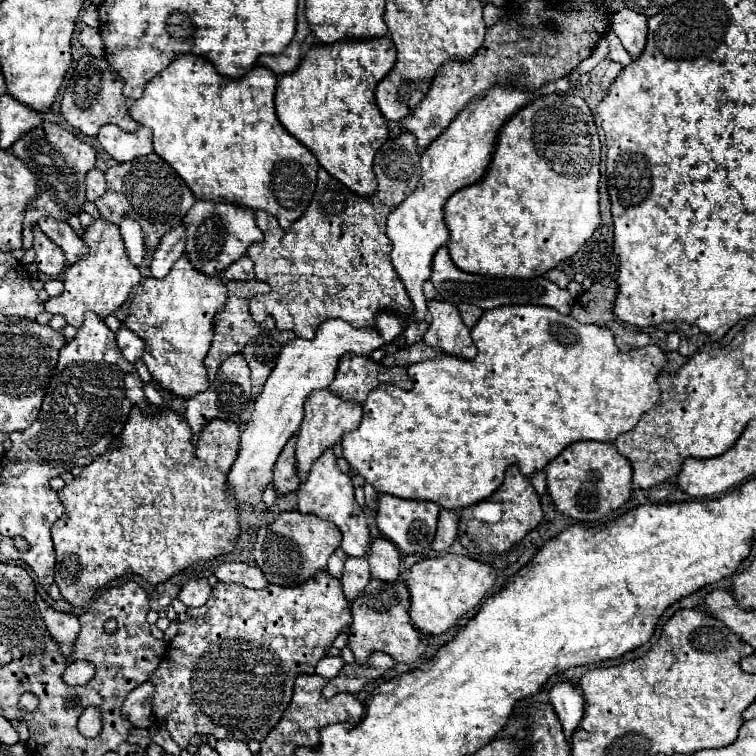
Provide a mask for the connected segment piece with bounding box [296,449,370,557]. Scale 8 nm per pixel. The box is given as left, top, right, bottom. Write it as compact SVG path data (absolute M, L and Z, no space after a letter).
M326 449L312 465L308 477L296 489L296 501L300 513L314 513L320 519L332 521L342 531L342 551L350 557L364 557L370 547L370 529L364 511L354 499L352 479L336 467L336 455L332 449Z

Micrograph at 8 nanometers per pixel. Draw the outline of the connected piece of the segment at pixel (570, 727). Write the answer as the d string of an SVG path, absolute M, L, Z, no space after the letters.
M558 681L550 689L550 703L564 727L564 735L570 741L572 731L578 727L578 721L584 715L584 699L570 681Z

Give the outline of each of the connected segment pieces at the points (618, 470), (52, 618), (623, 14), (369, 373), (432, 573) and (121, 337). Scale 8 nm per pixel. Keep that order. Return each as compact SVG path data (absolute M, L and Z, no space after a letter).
M576 441L568 445L548 463L546 479L556 509L584 523L610 515L632 495L632 467L628 459L618 453L616 445L602 441Z
M36 595L36 603L38 603L40 615L42 615L50 635L62 645L64 655L68 655L70 649L72 649L72 643L74 643L74 639L76 639L76 635L80 631L78 617L72 615L72 613L62 613L62 611L52 609L40 595Z
M622 9L614 15L612 19L612 31L618 35L622 41L624 49L634 57L638 57L644 51L646 45L646 17L632 11L632 9Z
M346 353L338 363L338 373L330 389L346 401L364 403L368 391L372 391L380 383L390 383L400 389L412 389L412 381L404 367L386 367L366 355Z
M444 553L440 557L416 563L406 579L406 587L410 591L410 619L414 627L418 627L426 635L444 633L456 623L458 617L480 603L480 599L492 587L494 577L496 573L490 565L474 561L466 555Z
M124 323L116 331L116 341L120 345L120 351L124 353L124 357L130 363L134 363L136 359L142 357L142 353L144 353L144 341L140 337L136 337L136 333L130 331Z

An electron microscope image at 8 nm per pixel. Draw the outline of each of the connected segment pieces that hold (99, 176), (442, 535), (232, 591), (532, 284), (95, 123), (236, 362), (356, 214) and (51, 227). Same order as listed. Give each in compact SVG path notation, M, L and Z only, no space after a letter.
M94 167L86 173L86 197L88 201L94 201L98 199L102 193L106 191L106 183L104 183L104 173Z
M440 509L440 517L438 517L438 531L436 531L436 539L432 543L434 551L444 551L448 549L458 535L458 513L452 509Z
M326 569L318 571L314 577L308 579L308 583L302 583L298 587L268 585L264 589L248 589L248 587L236 585L236 583L218 583L212 589L212 597L208 599L206 607L208 607L206 615L202 615L198 619L188 619L184 623L178 623L178 633L170 641L170 647L168 647L166 657L162 659L160 667L152 673L152 679L150 679L154 683L154 687L156 687L154 697L152 697L154 715L158 717L158 721L162 721L166 725L166 729L170 731L172 739L180 745L180 749L186 749L188 743L190 743L190 739L194 735L206 735L206 733L212 733L216 739L240 739L240 741L256 739L256 741L262 741L266 737L266 733L280 721L284 709L288 707L288 703L292 699L292 689L294 689L296 675L300 675L300 673L314 673L316 663L326 655L326 649L332 645L332 641L336 639L336 635L340 631L344 631L352 623L352 617L350 617L350 601L344 597L342 583L340 583L340 579L332 577Z
M440 247L440 251L432 259L432 283L438 291L438 295L444 301L450 301L454 305L460 303L472 303L482 309L494 309L502 305L546 305L556 309L562 315L570 315L572 309L572 295L566 289L560 289L554 281L550 281L546 275L534 277L534 279L496 279L488 275L474 275L458 269L448 253L448 247Z
M84 55L72 71L72 77L62 97L60 111L64 119L84 135L92 135L92 137L98 135L98 129L106 123L114 123L124 131L136 131L138 123L128 115L122 87L124 87L124 79L120 79L120 75L108 65L104 57Z
M234 353L218 367L216 379L210 383L210 387L206 391L198 393L198 395L192 395L186 401L186 415L184 417L188 421L192 437L196 439L196 435L202 431L202 427L210 419L218 417L218 419L228 419L228 421L242 425L252 417L252 411L254 411L254 399L252 399L252 393L250 393L250 367L242 359L240 353Z
M392 135L392 137L388 137L388 139L386 139L386 143L384 143L384 145L382 145L382 147L380 147L380 149L378 149L378 153L376 153L376 173L378 173L378 191L376 191L376 193L374 193L374 195L368 195L368 197L360 197L360 195L356 195L356 193L352 193L352 191L350 191L350 189L348 189L348 187L344 187L344 185L342 185L342 183L340 183L340 181L338 181L338 179L334 179L334 177L332 177L332 175L328 175L328 173L324 173L324 169L322 169L322 167L320 167L320 169L318 169L318 185L316 185L316 193L314 193L314 197L312 197L312 201L310 201L310 205L308 205L308 209L306 209L306 211L304 211L304 215L302 215L302 217L300 217L300 219L298 219L298 221L296 221L296 223L292 223L292 227L290 227L290 229L282 229L282 227L280 227L280 225L278 225L278 223L276 223L276 219L274 219L274 217L272 217L272 215L270 215L270 213L266 213L266 211L260 211L260 209L258 209L258 211L254 211L254 215L256 215L256 223L258 223L258 227L260 227L260 229L262 229L262 233L264 233L264 241L260 241L260 243L254 243L254 245L252 245L252 247L250 247L250 249L248 249L248 257L250 257L250 259L252 259L252 261L254 261L254 265L256 265L256 279L258 279L258 281L264 281L264 283L268 283L268 285L270 285L270 287L272 287L272 291L270 291L270 293L267 293L267 294L257 294L257 295L255 295L255 296L253 296L253 297L252 297L252 298L251 298L251 299L250 299L250 300L249 300L249 311L250 311L250 301L260 301L260 299L262 299L262 297L264 297L264 303L266 303L266 311L268 311L268 313L270 313L270 315L272 315L272 317L274 317L274 319L276 319L276 327L278 327L278 329L292 329L292 331L294 331L294 333L296 333L296 335L298 335L298 337L304 337L304 339L312 339L312 337L314 337L314 331L316 331L316 327L318 327L318 325L320 325L320 323L322 323L322 321L326 321L326 319L330 319L330 317L338 317L338 319L344 319L344 321L346 321L346 323L350 323L350 325L352 325L352 327L354 327L354 329L364 329L364 327L372 327L372 325L374 325L374 315L376 315L376 313L378 313L378 311L382 311L382 309L390 309L390 311L398 311L398 313L410 313L410 309L412 309L412 303L410 303L410 299L408 299L408 293L406 293L406 289L404 289L404 285L402 285L402 281L400 281L400 279L398 279L398 273L396 273L396 271L394 271L394 265L392 265L392 261L390 261L390 251L392 251L392 243L390 243L390 239L388 239L388 237L386 237L386 217L388 217L388 215L390 215L390 213L392 213L392 209L396 209L396 205L398 205L398 203L400 203L400 201L404 201L404 199L406 199L406 197L408 197L408 195L410 195L410 193L412 193L412 191L414 191L414 189L416 189L416 183L418 183L418 177L420 177L420 175L406 175L406 173L396 173L396 157L394 157L394 135Z
M42 217L38 221L38 227L56 243L62 247L68 263L76 263L76 259L80 259L80 255L84 255L86 249L86 243L84 239L64 221L56 221L52 217Z

